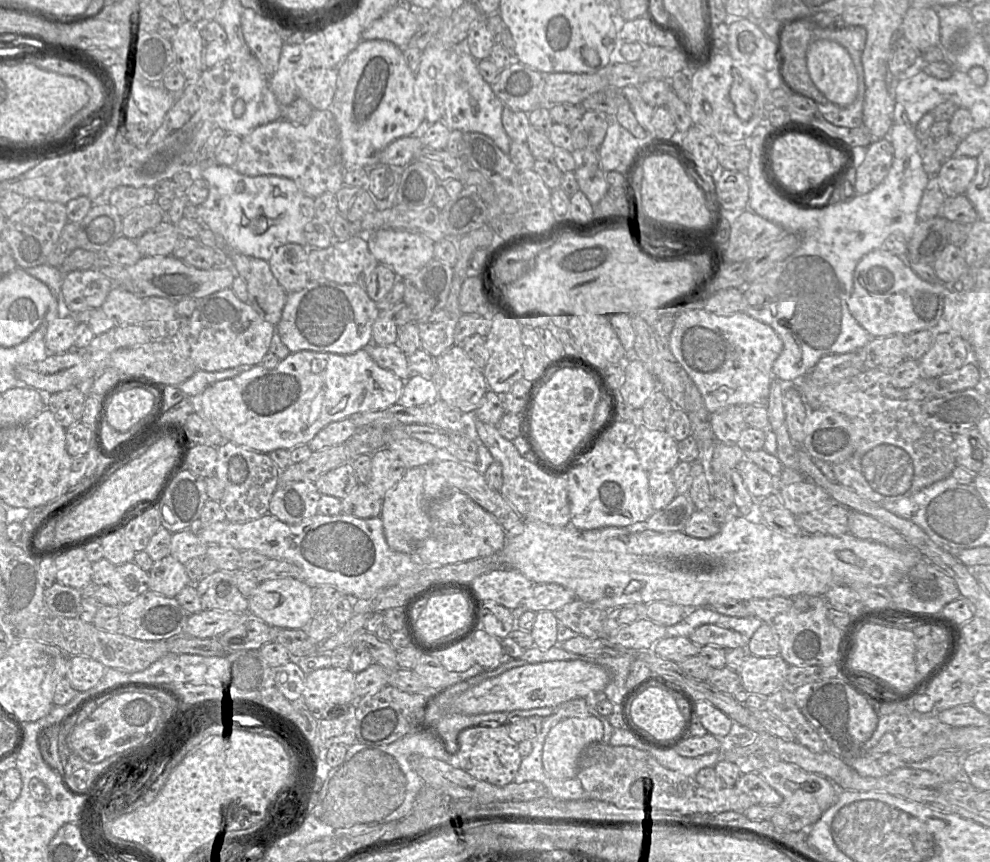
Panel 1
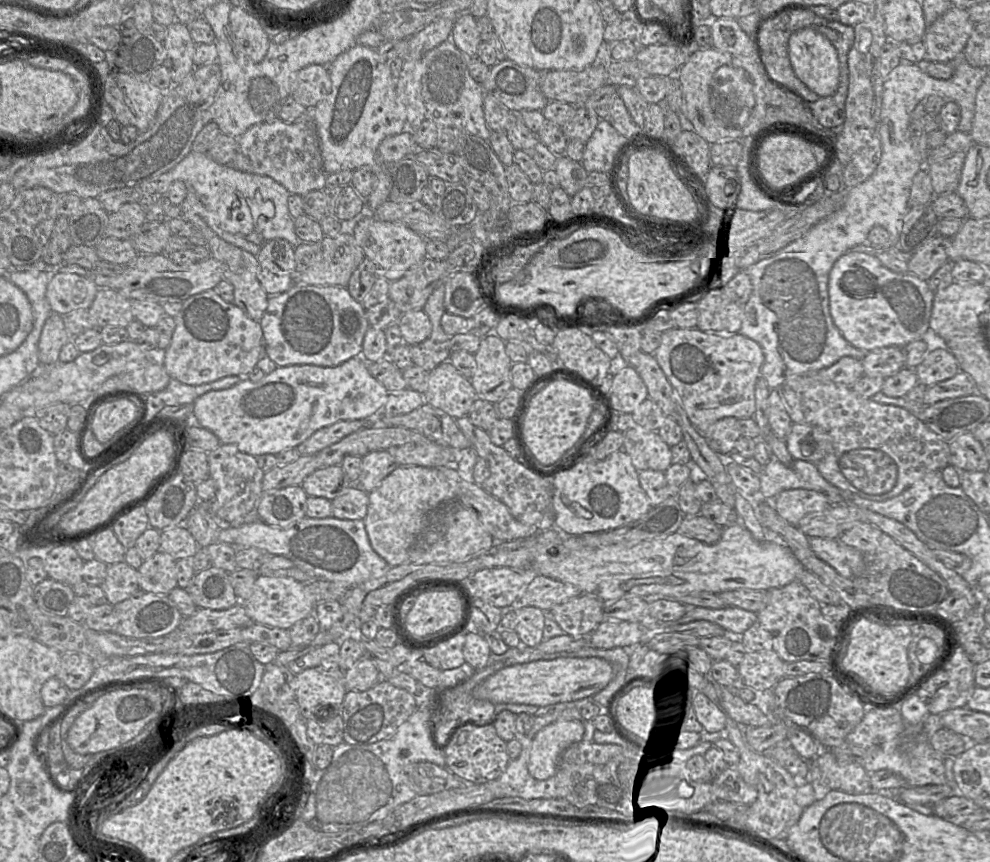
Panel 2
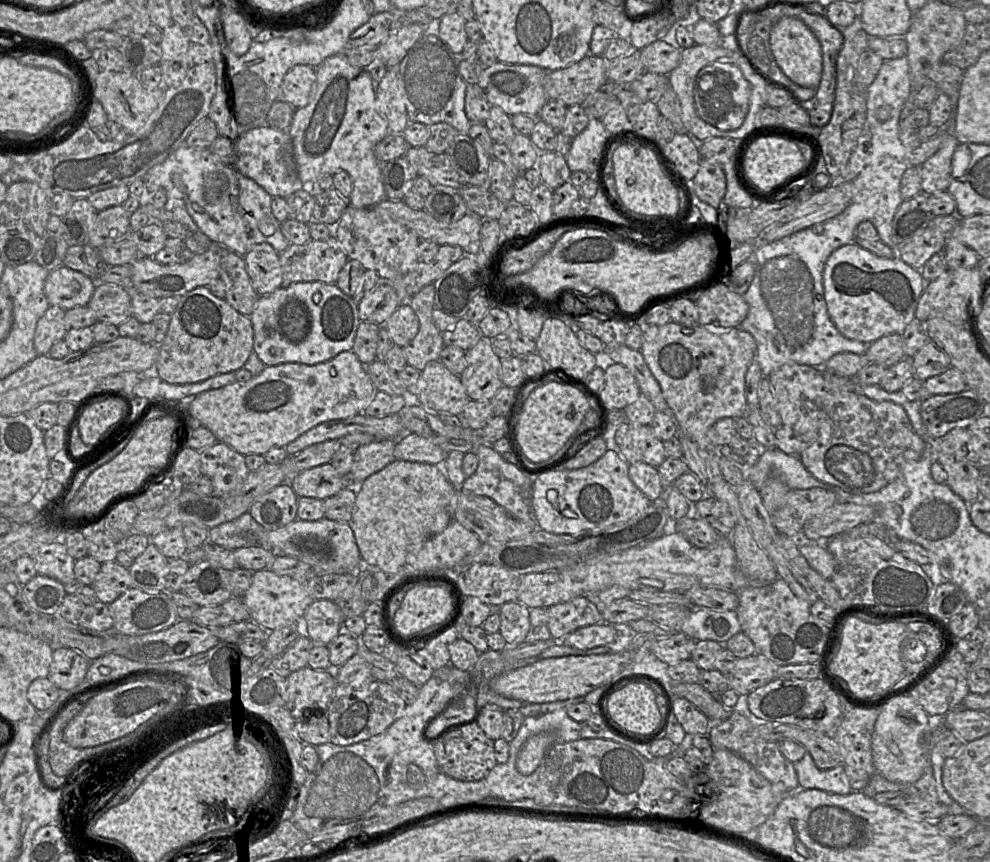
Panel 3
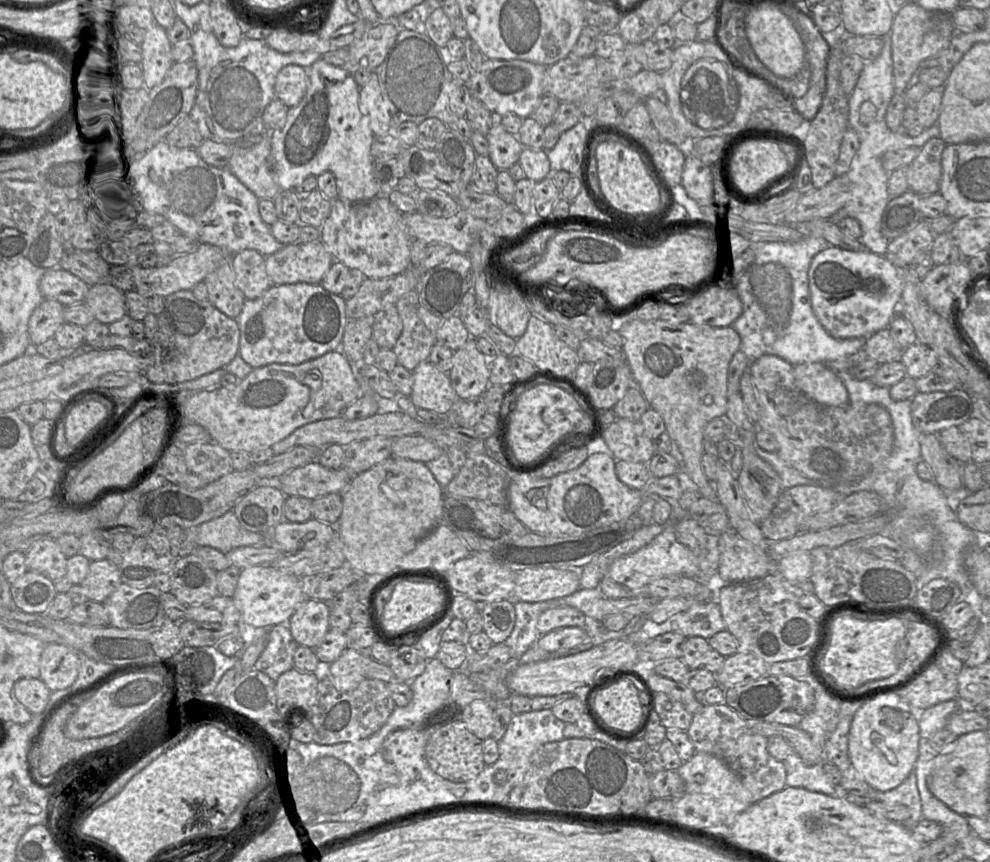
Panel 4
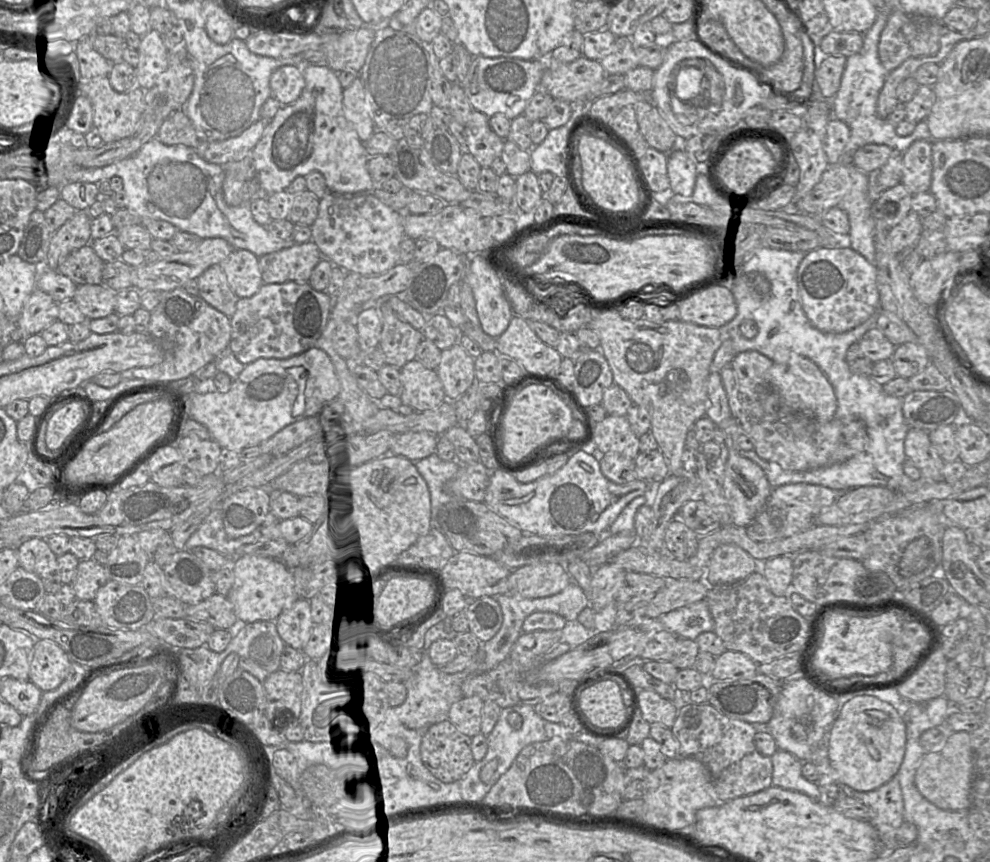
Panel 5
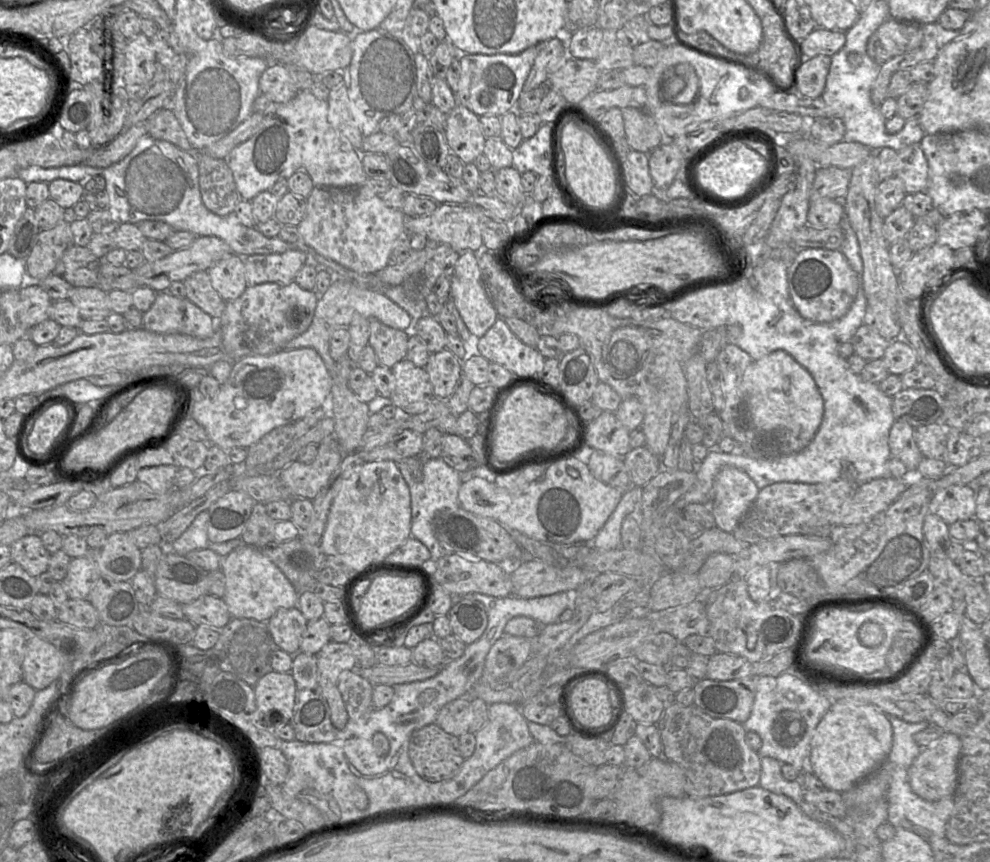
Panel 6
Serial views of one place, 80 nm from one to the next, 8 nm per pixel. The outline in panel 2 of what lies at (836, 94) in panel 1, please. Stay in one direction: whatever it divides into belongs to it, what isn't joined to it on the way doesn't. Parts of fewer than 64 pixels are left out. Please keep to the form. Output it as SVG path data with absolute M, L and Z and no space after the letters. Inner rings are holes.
M813 29L795 31L788 40L787 51L795 75L820 97L833 95L839 85L840 64L838 53L823 34Z

